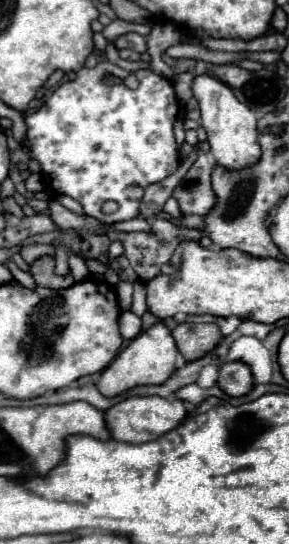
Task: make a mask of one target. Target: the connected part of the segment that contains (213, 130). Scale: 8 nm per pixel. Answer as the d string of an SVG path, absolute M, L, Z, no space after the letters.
M194 76L192 82L194 96L200 104L200 124L208 134L210 150L216 158L216 164L220 166L250 166L254 158L258 158L258 132L256 132L256 114L252 108L242 104L230 86L220 82L212 76Z

